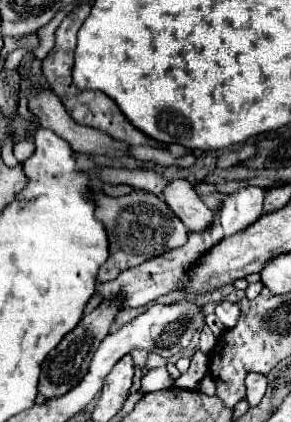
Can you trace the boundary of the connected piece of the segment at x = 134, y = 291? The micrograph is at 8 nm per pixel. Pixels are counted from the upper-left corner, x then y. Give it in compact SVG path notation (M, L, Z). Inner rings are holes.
M216 216L214 224L202 232L202 234L190 234L188 242L180 248L174 248L170 252L164 252L158 258L146 260L144 264L136 266L136 268L128 268L126 272L120 272L120 276L116 280L104 282L104 284L96 284L96 294L102 296L102 300L118 300L120 306L124 308L138 308L138 306L146 306L148 302L156 300L162 294L168 294L176 288L180 288L186 282L186 270L206 252L210 250L214 244L218 244L222 240L220 236L220 218Z

